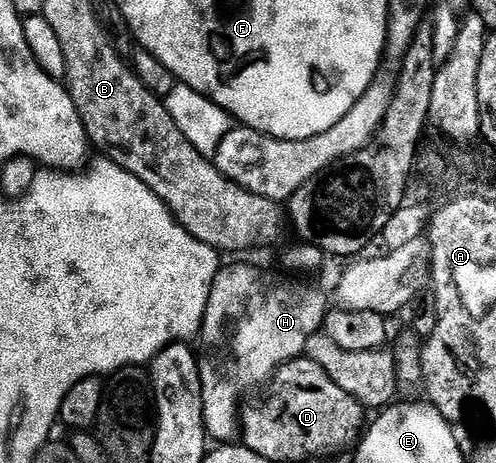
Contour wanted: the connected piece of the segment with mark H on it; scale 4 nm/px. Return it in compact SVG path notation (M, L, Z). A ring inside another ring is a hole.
M229 265L226 269L224 266L217 270L217 278L213 281L207 303L205 321L199 334L201 402L205 408L205 428L212 440L214 437L214 442L229 443L238 436L241 393L249 393L261 384L262 388L281 366L304 354L305 344L311 335L322 332L327 312L324 295L315 286L308 285L305 282L308 280L289 277L280 277L277 273L268 273L267 270L256 269L253 265Z

